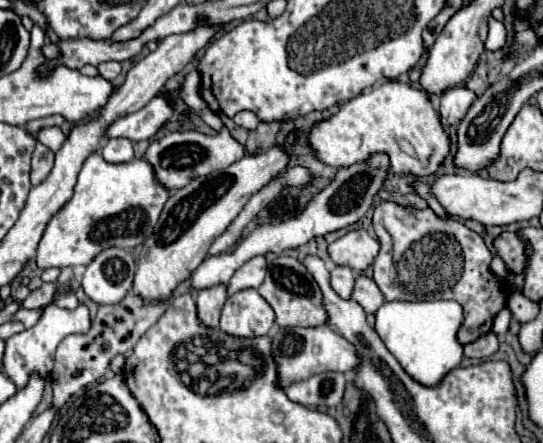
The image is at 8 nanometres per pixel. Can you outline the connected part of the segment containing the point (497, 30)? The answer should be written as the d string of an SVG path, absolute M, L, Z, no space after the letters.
M489 18L489 36L485 42L485 48L495 52L495 50L503 50L507 46L507 30L501 22L497 22L495 18Z

